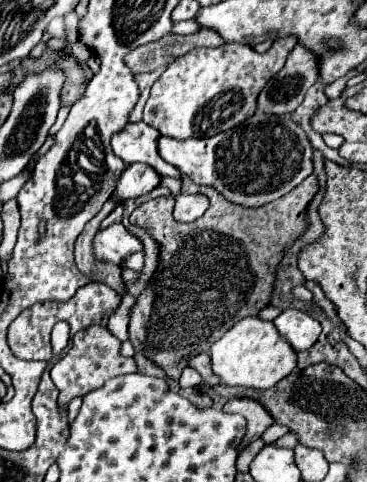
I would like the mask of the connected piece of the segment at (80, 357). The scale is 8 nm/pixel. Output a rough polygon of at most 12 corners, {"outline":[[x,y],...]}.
{"outline":[[107,327],[75,335],[52,367],[58,403],[137,371]]}

